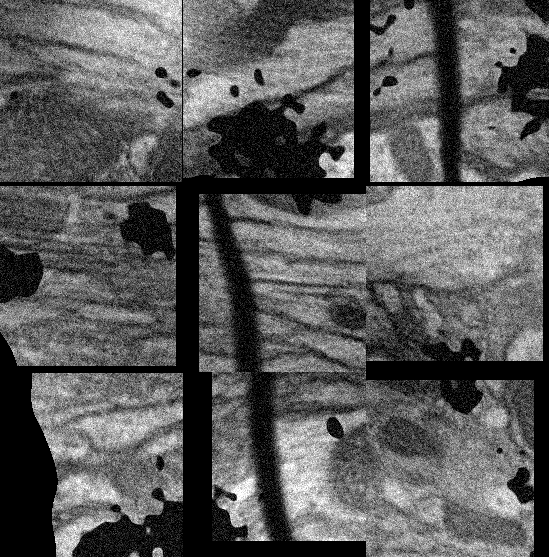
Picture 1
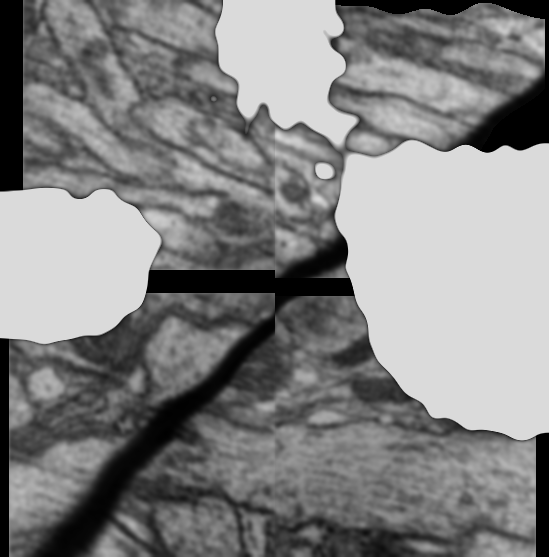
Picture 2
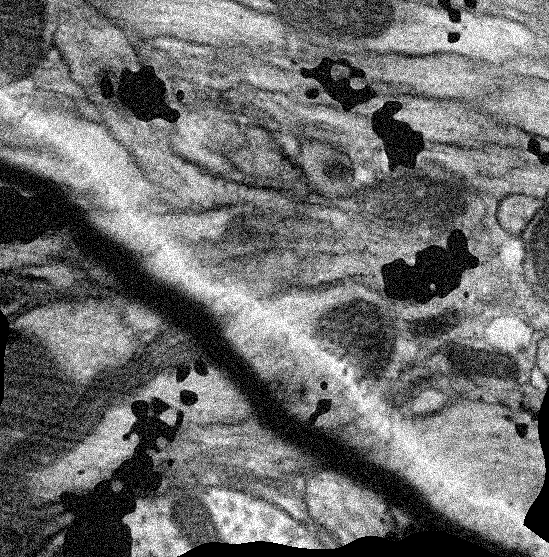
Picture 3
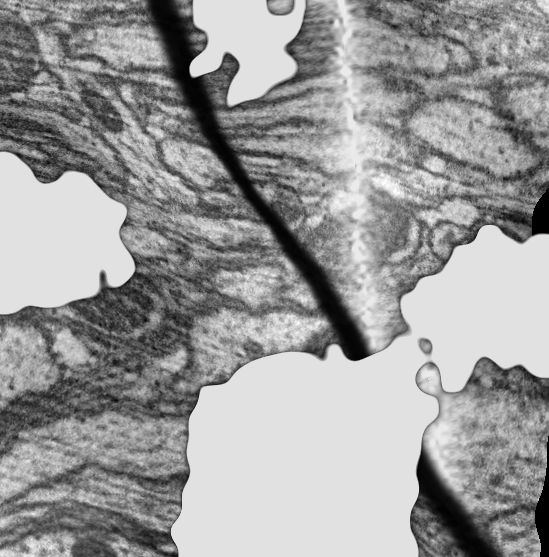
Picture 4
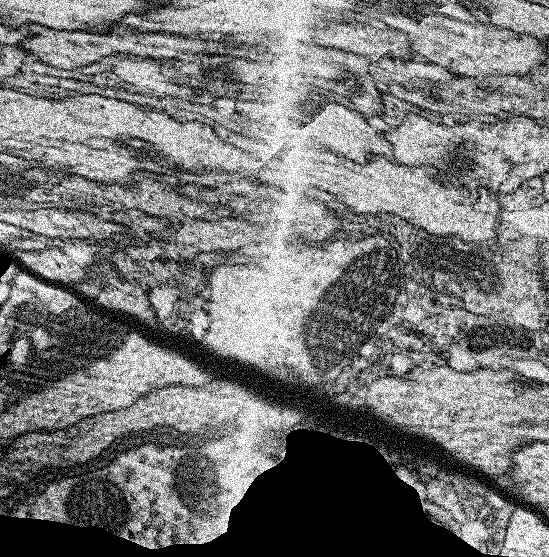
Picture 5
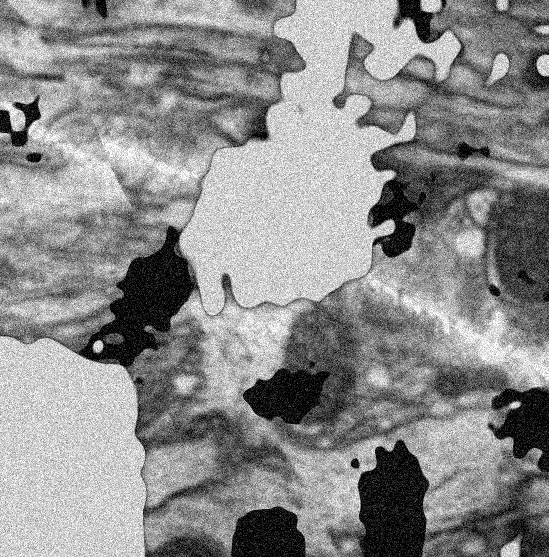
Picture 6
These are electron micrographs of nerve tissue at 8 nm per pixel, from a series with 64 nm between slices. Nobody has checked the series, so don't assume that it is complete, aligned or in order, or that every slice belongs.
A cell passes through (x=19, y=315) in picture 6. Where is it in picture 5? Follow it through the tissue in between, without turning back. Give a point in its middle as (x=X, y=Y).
(x=61, y=223)

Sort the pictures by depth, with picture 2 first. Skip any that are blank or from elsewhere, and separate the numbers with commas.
2, 3, 4, 1, 6, 5

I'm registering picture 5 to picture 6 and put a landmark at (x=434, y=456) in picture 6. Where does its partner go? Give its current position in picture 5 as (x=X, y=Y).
(x=442, y=411)

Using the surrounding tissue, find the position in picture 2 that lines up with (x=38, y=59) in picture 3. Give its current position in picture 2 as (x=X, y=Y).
(x=28, y=29)

